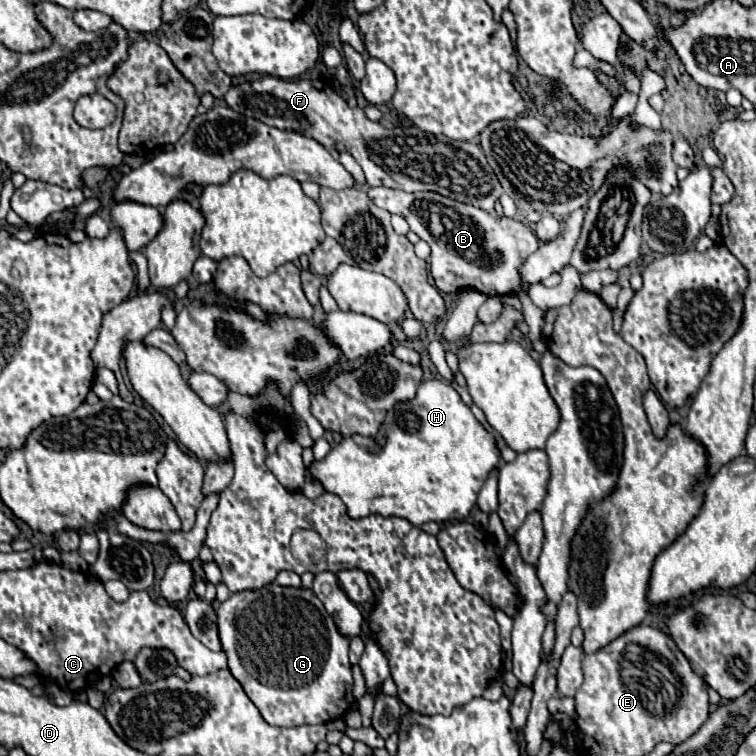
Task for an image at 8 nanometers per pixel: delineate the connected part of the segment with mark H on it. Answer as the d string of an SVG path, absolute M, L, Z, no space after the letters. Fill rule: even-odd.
M423 381L417 395L409 401L397 403L383 421L375 437L351 435L343 437L321 461L309 465L309 475L323 485L327 493L337 495L345 507L347 515L361 519L367 515L395 515L421 525L427 521L445 523L465 519L473 505L477 503L479 489L483 487L491 467L499 465L499 451L495 447L495 437L489 433L471 413L471 409L461 401L459 393L445 381Z

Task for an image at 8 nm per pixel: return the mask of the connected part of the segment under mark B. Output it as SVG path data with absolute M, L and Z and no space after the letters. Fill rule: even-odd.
M369 187L367 195L377 207L405 217L411 231L429 243L431 275L437 289L449 295L455 295L463 287L485 295L515 293L519 289L519 265L539 249L539 239L521 221L507 217L495 221L493 215L473 205L437 193L405 193L387 187Z

